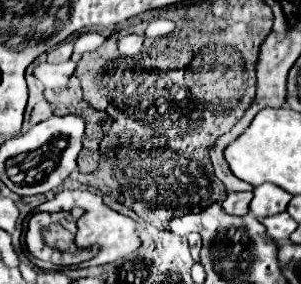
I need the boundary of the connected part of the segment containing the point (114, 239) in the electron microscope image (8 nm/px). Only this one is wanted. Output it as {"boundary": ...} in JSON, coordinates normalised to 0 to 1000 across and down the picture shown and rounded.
{"boundary":[[[219,669],[219,676],[199,676],[179,704],[159,704],[146,718],[133,718],[126,725],[126,746],[159,746],[159,732],[166,732],[166,746],[199,746],[199,739],[239,739],[252,725],[279,732],[279,761],[259,775],[252,859],[266,873],[286,873],[286,866],[306,866],[306,859],[332,866],[326,894],[299,915],[306,937],[379,923],[379,915],[392,915],[392,908],[445,887],[465,866],[465,838],[452,824],[452,782],[432,775],[432,768],[419,768],[419,761],[405,761],[405,754],[392,754],[392,746],[379,746],[379,739],[365,739],[339,711],[339,697],[326,683],[306,683],[306,676],[286,676],[286,669],[279,676]]]}

